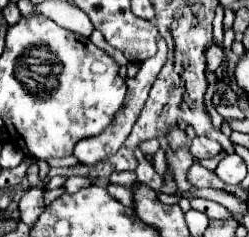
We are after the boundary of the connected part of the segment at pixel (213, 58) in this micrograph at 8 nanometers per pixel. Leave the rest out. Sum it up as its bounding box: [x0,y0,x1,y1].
[205,44,223,70]

